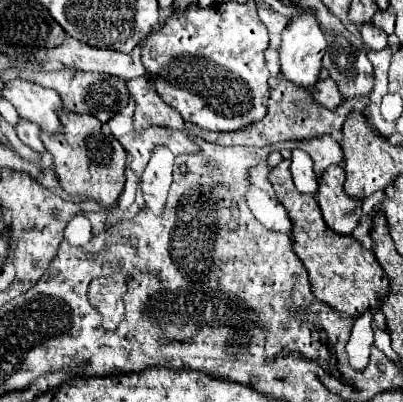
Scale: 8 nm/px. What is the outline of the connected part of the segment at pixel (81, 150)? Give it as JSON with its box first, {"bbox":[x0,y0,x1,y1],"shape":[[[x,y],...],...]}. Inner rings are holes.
{"bbox":[41,110,127,208],"shape":[[[61,110],[63,130],[61,136],[45,136],[41,132],[41,140],[45,140],[45,148],[53,156],[55,174],[63,186],[63,190],[71,196],[87,196],[99,202],[103,208],[113,208],[125,188],[125,168],[127,168],[127,152],[121,142],[111,134],[109,126],[99,122],[95,116],[77,116],[75,112]]]}

